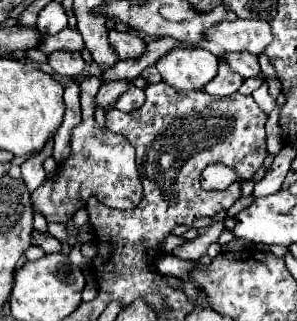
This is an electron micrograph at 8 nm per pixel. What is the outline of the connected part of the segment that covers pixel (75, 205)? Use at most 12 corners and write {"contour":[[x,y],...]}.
{"contour":[[99,78],[81,84],[71,154],[31,194],[67,224],[91,196],[131,210],[143,190],[133,146],[95,122]]}

